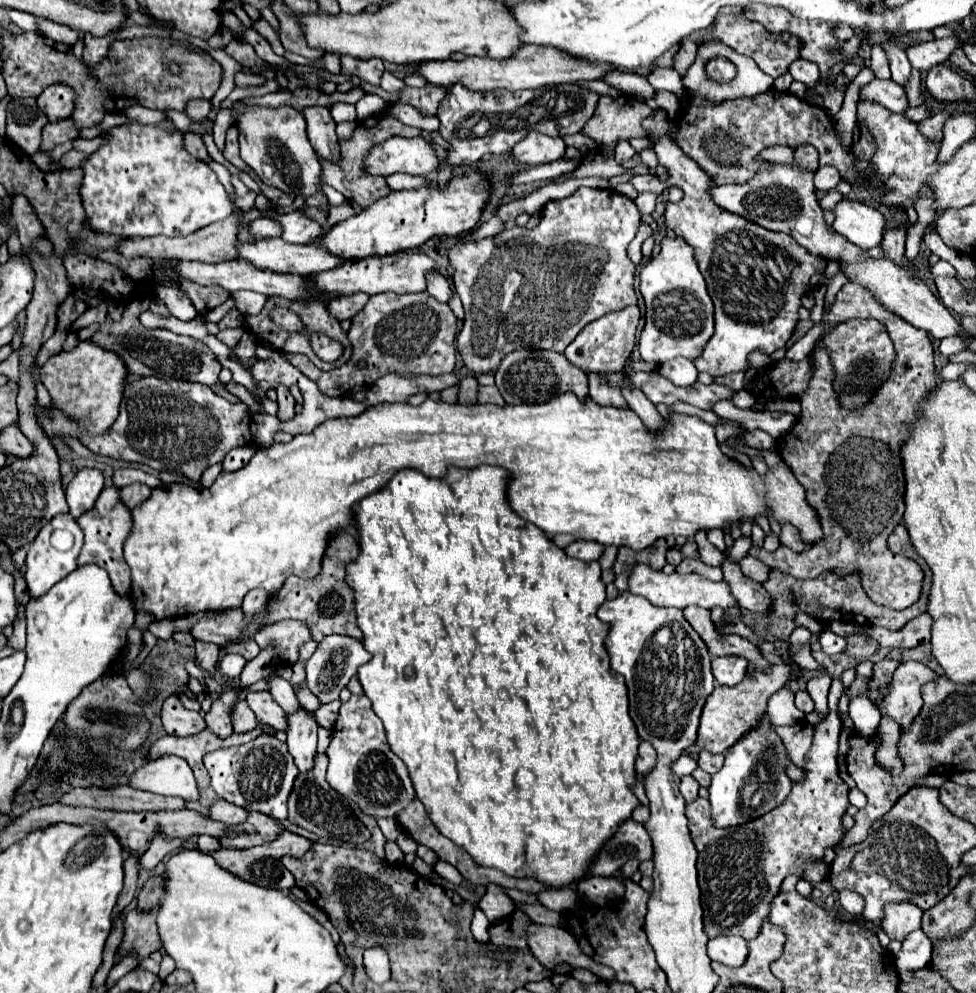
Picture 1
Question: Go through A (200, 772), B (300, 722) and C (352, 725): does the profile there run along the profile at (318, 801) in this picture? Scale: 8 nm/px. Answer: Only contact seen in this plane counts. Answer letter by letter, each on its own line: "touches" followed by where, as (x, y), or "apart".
A: apart
B: touches (312, 767)
C: touches (329, 783)

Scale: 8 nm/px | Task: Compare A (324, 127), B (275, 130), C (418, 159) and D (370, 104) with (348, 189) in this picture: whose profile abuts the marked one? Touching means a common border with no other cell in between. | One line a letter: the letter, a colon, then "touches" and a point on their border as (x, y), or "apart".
A: touches (333, 160)
B: touches (321, 170)
C: touches (378, 143)
D: touches (372, 115)

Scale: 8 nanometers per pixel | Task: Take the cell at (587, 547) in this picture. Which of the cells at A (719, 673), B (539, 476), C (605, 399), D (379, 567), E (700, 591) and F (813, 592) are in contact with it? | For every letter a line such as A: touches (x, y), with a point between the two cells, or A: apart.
A: apart
B: touches (592, 539)
C: apart
D: touches (577, 558)
E: apart
F: apart

